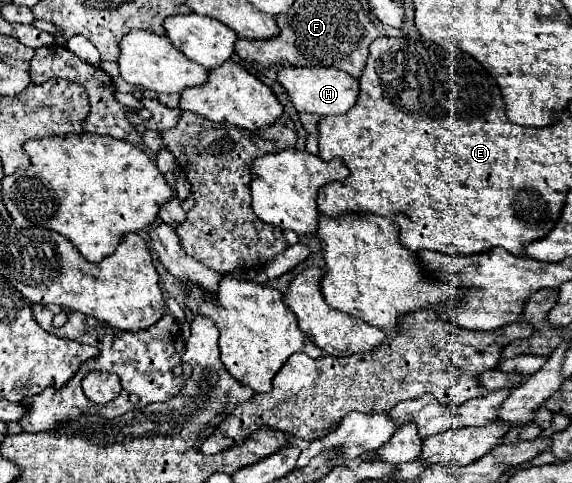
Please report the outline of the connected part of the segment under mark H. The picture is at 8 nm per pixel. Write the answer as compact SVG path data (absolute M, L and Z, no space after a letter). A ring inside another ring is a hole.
M282 67L278 73L278 83L288 91L296 111L316 113L316 115L342 115L352 103L356 103L360 85L352 75L336 67Z

